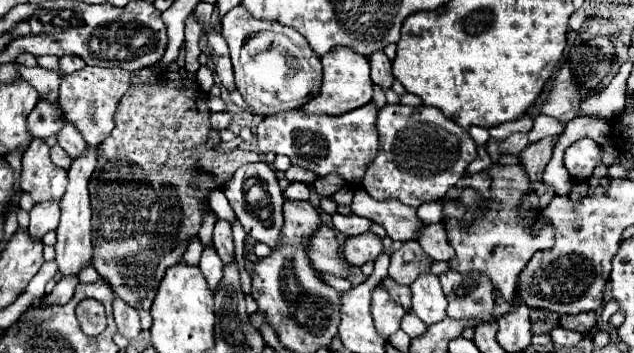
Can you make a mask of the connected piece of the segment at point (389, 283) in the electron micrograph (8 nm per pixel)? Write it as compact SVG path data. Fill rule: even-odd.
M384 277L384 281L382 281L382 285L388 289L388 293L390 293L390 297L400 305L400 307L404 307L406 311L410 311L412 309L412 301L410 301L410 287L404 287L404 285L398 285L396 281L392 281L390 277Z

